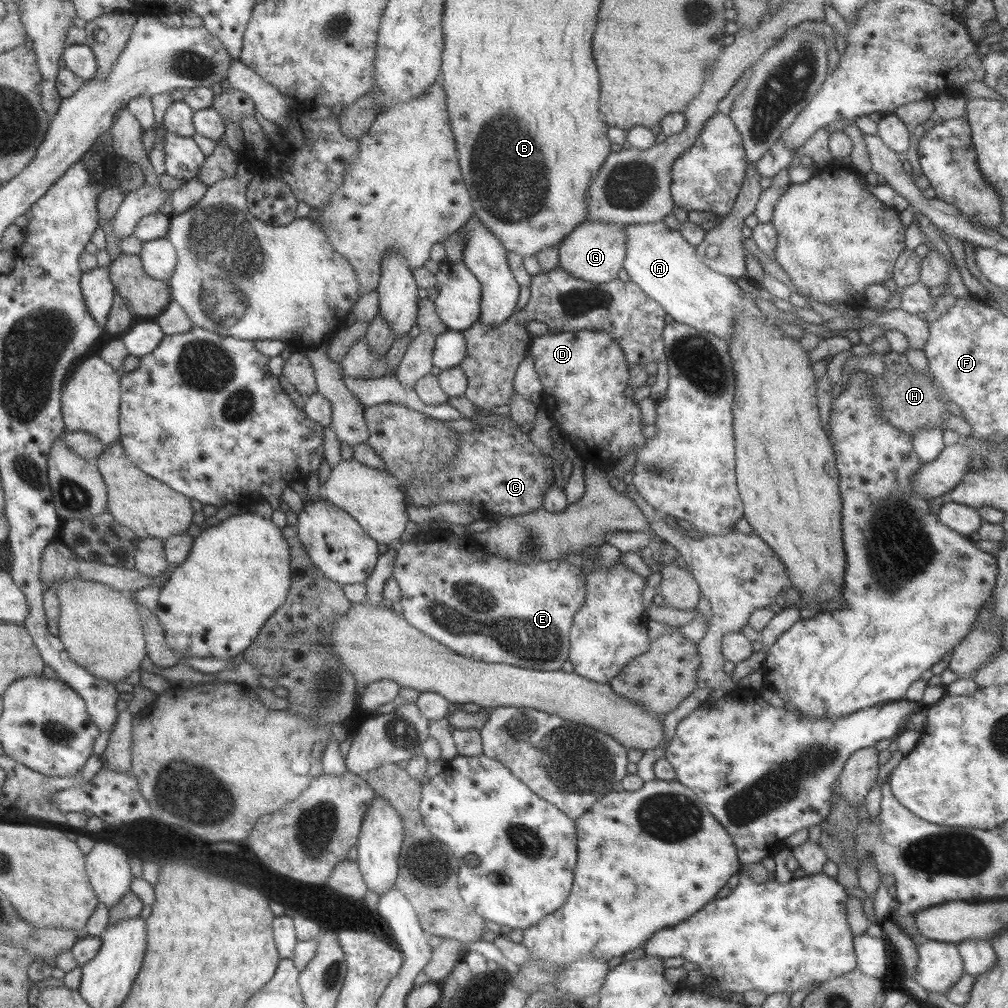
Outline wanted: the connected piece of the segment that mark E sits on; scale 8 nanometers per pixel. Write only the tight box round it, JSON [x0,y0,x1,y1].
[392,525,587,670]

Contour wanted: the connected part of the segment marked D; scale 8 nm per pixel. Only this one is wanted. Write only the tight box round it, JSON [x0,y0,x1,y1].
[528,330,647,469]

